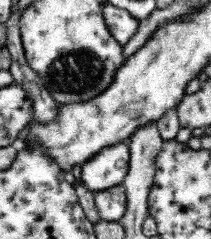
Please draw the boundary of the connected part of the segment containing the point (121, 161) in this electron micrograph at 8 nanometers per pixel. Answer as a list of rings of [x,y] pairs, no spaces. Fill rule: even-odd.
[[[127,140],[109,144],[82,164],[82,181],[93,192],[121,185],[128,173],[129,161]]]

